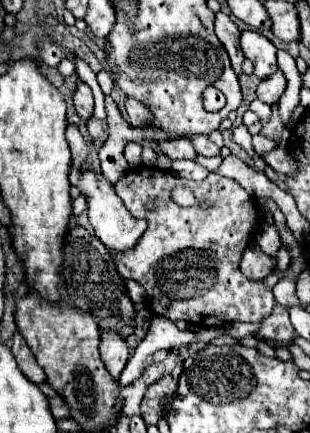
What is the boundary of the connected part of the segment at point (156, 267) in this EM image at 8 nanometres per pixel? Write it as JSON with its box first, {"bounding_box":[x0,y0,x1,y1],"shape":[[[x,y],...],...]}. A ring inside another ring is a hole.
{"bounding_box":[112,167,276,327],"shape":[[[140,167],[136,171],[128,171],[116,185],[116,195],[124,201],[128,211],[136,219],[146,219],[148,229],[136,243],[136,249],[130,249],[128,253],[116,255],[112,253],[112,259],[116,261],[116,267],[120,269],[120,275],[124,279],[138,281],[148,295],[148,303],[154,309],[154,313],[164,315],[172,321],[184,319],[194,327],[226,327],[234,321],[248,321],[248,323],[260,323],[264,317],[272,313],[272,307],[276,305],[272,291],[266,287],[264,281],[252,281],[240,271],[240,259],[244,249],[248,247],[250,239],[256,235],[260,227],[260,211],[258,203],[252,195],[246,193],[244,187],[240,187],[234,179],[222,177],[218,173],[210,173],[204,181],[188,181],[176,177],[172,171],[162,171],[156,167]],[[184,185],[190,187],[194,197],[198,201],[208,199],[212,201],[212,207],[208,211],[200,207],[180,207],[172,201],[170,193],[174,187]],[[156,197],[158,209],[148,211],[144,207],[146,199]]]}

